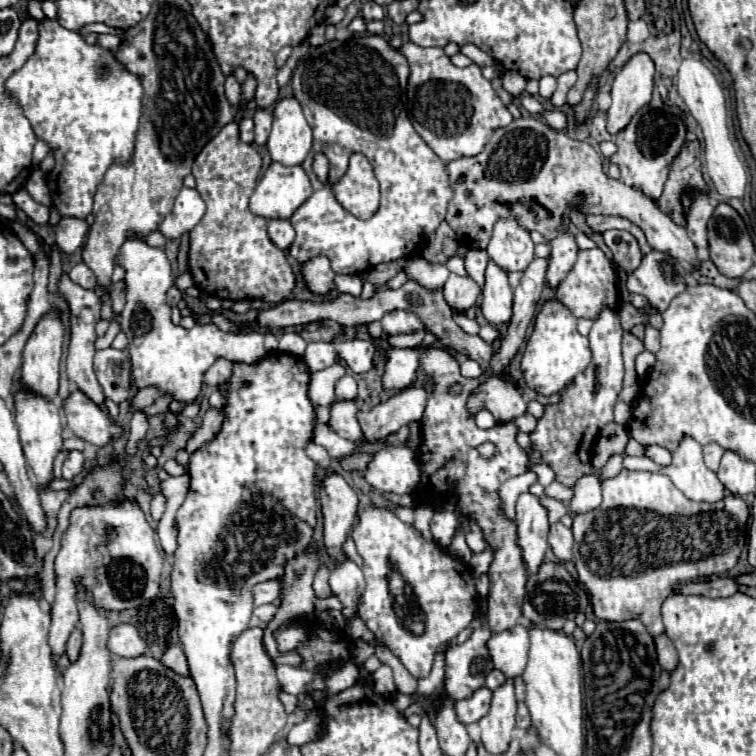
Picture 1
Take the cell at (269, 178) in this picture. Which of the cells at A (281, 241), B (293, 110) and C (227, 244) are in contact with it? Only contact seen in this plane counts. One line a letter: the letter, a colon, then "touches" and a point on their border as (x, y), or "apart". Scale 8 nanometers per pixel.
A: touches (278, 218)
B: touches (285, 164)
C: touches (251, 196)

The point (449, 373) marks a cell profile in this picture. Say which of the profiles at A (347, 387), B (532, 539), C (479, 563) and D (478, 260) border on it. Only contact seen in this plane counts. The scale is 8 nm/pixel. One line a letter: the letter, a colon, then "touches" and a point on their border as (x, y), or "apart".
A: apart
B: touches (520, 548)
C: touches (493, 557)
D: apart

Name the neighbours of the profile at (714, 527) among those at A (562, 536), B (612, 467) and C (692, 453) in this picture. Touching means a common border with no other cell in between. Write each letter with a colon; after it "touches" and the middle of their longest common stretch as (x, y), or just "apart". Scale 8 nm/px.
A: touches (573, 542)
B: touches (613, 476)
C: touches (675, 485)

